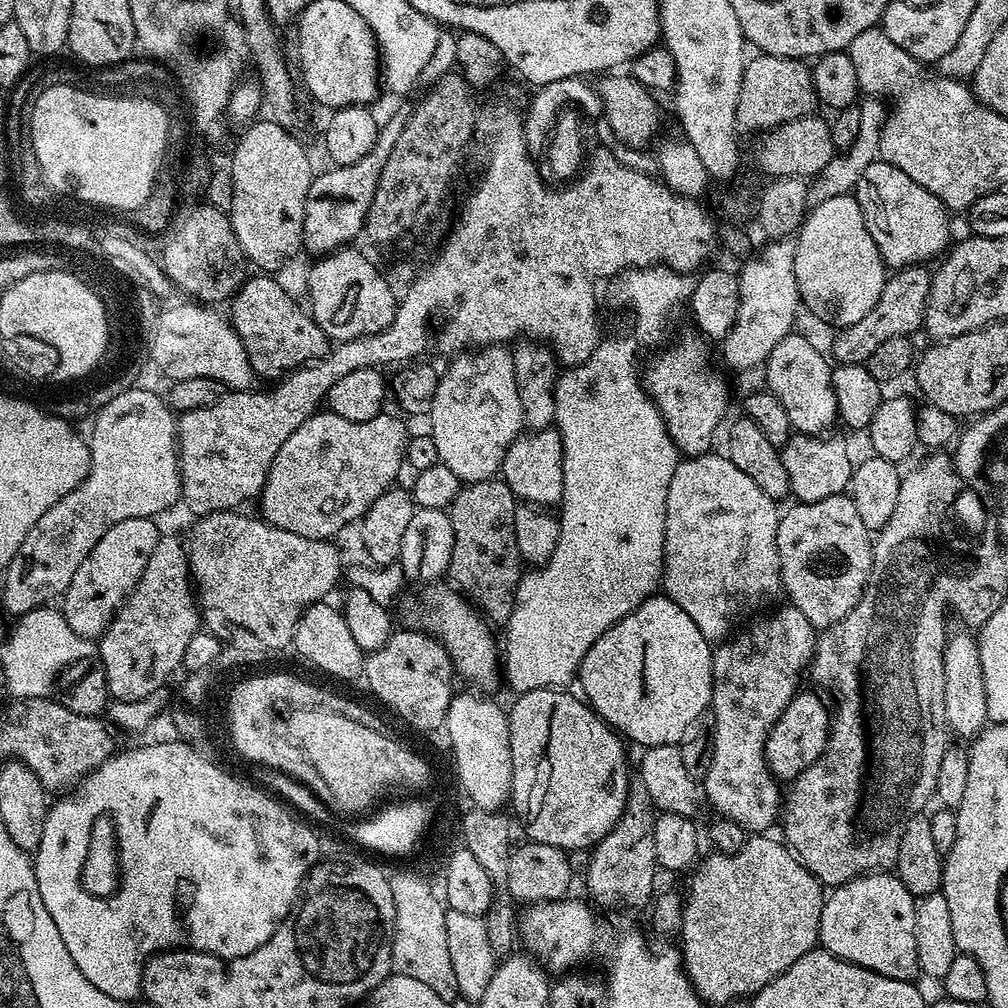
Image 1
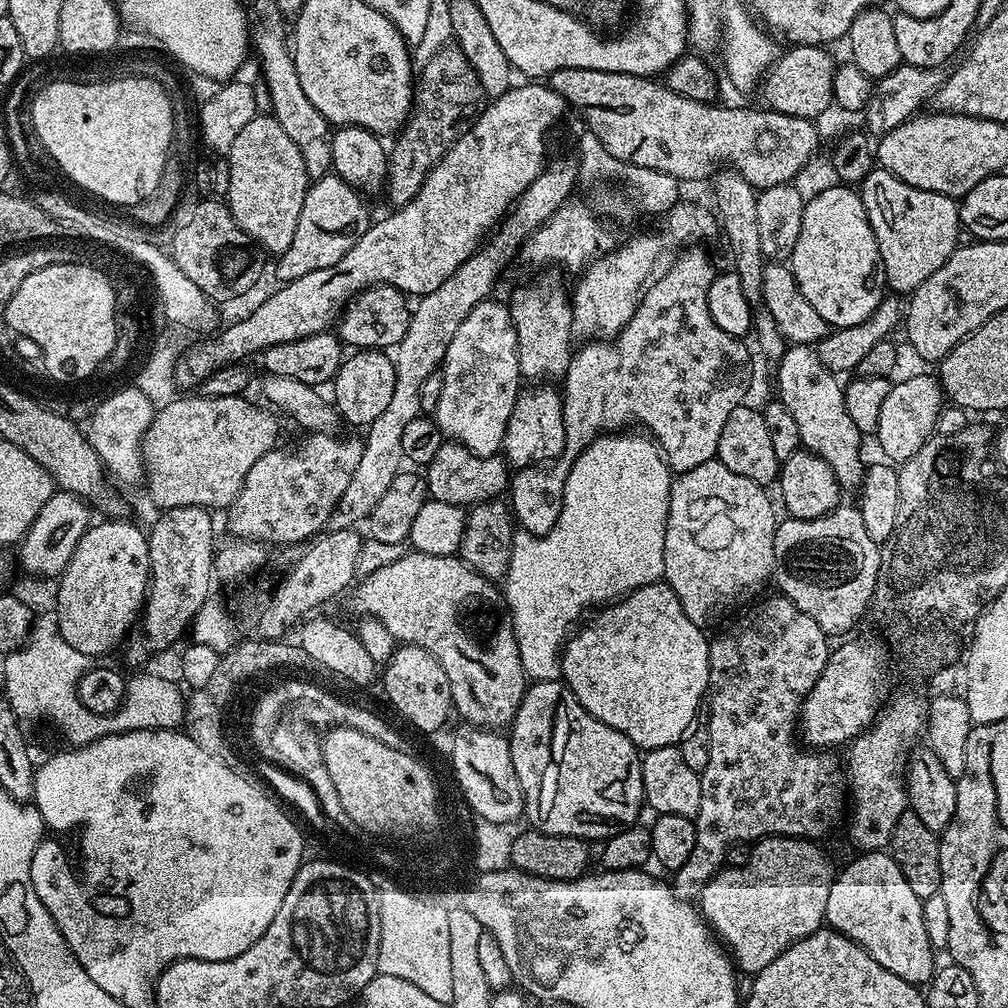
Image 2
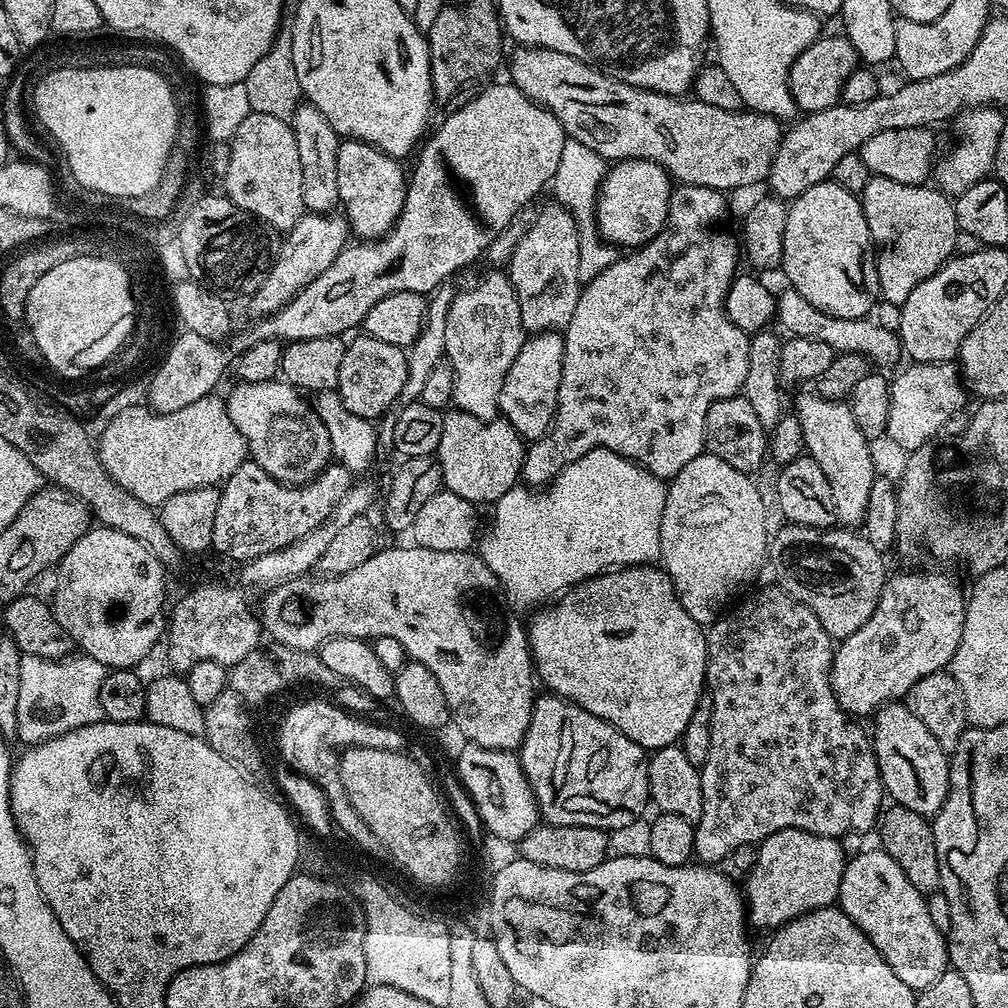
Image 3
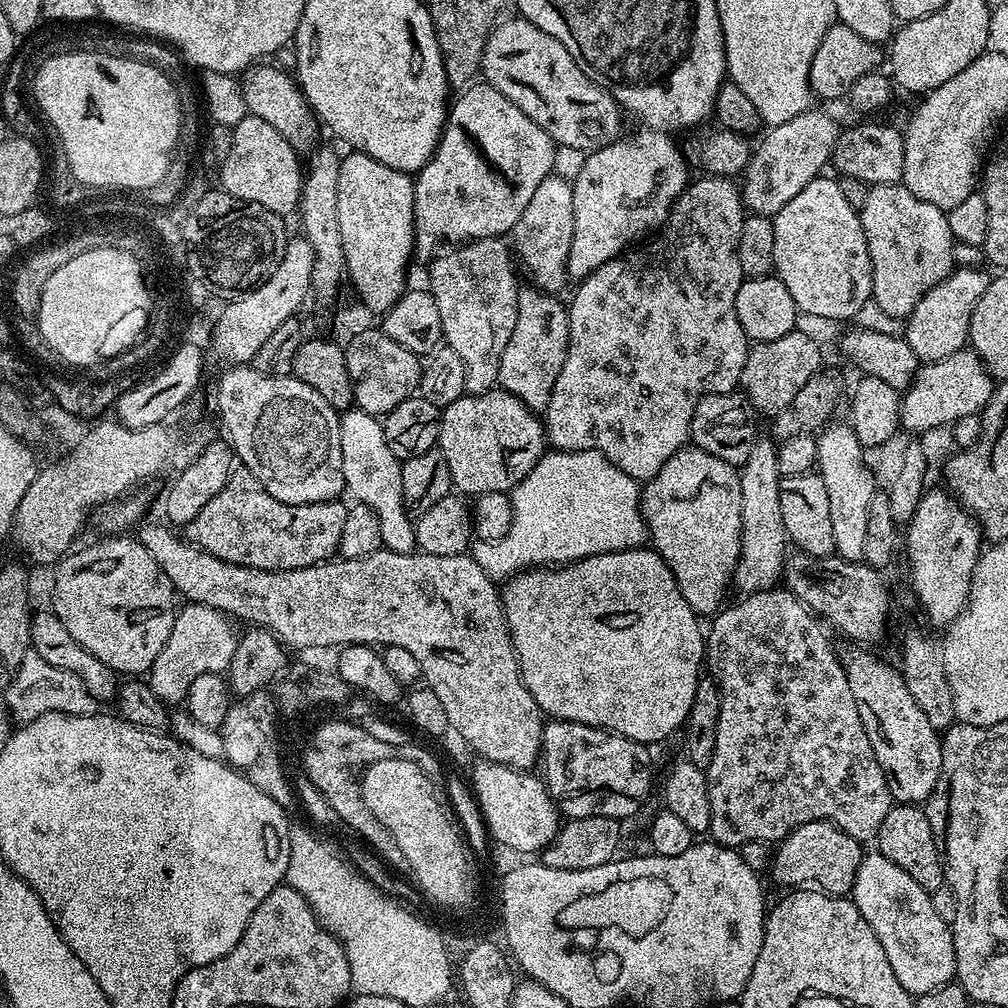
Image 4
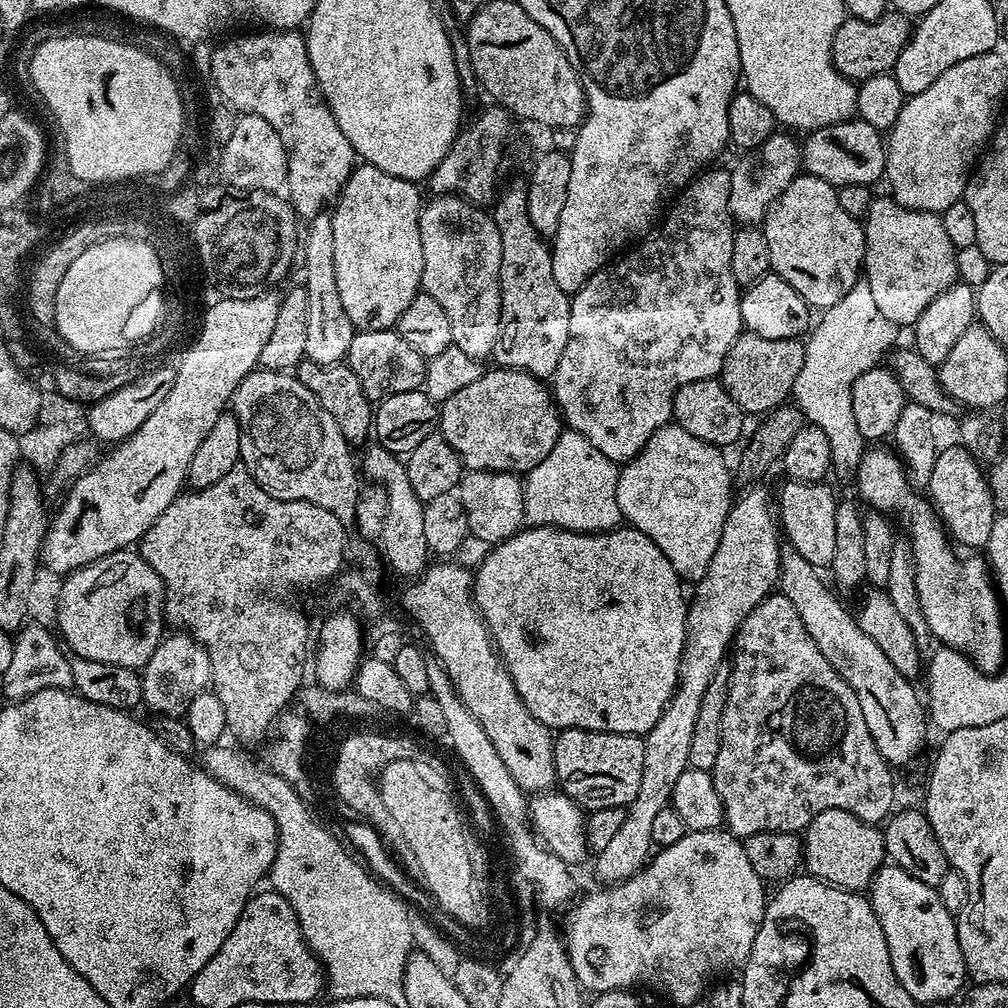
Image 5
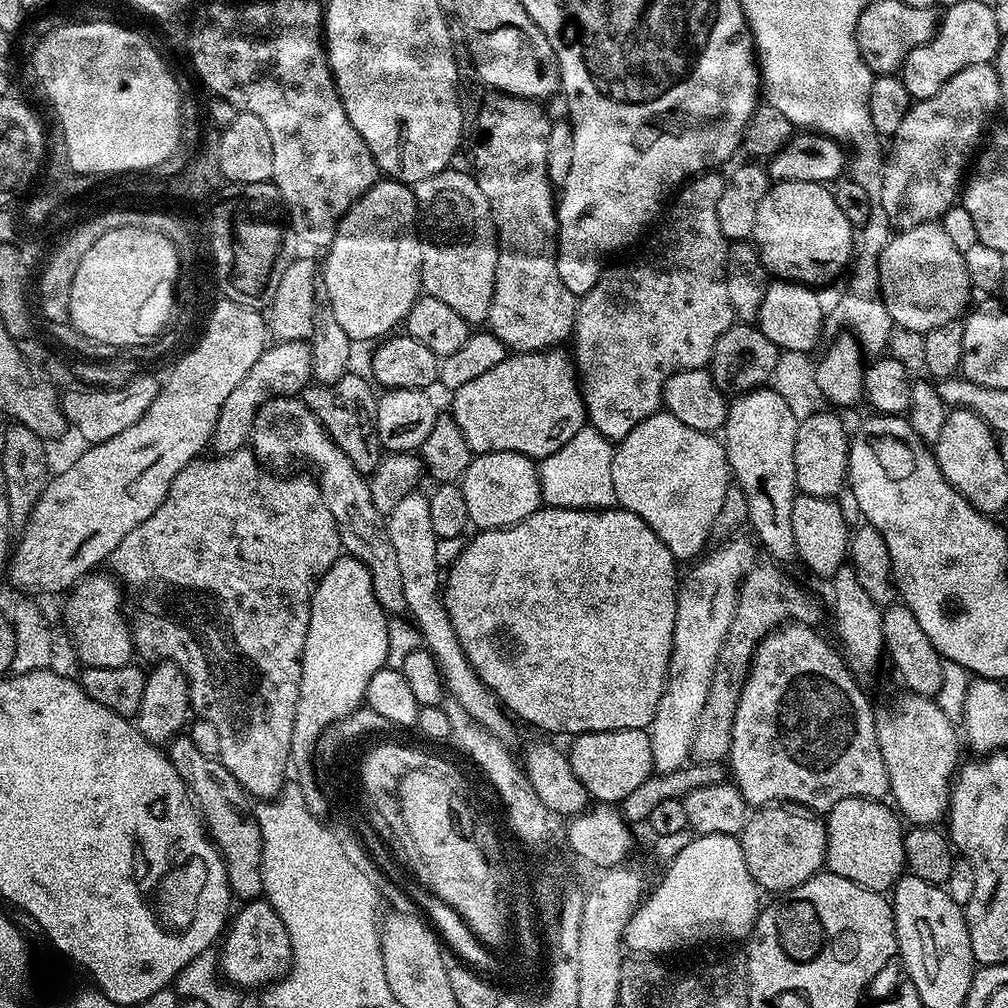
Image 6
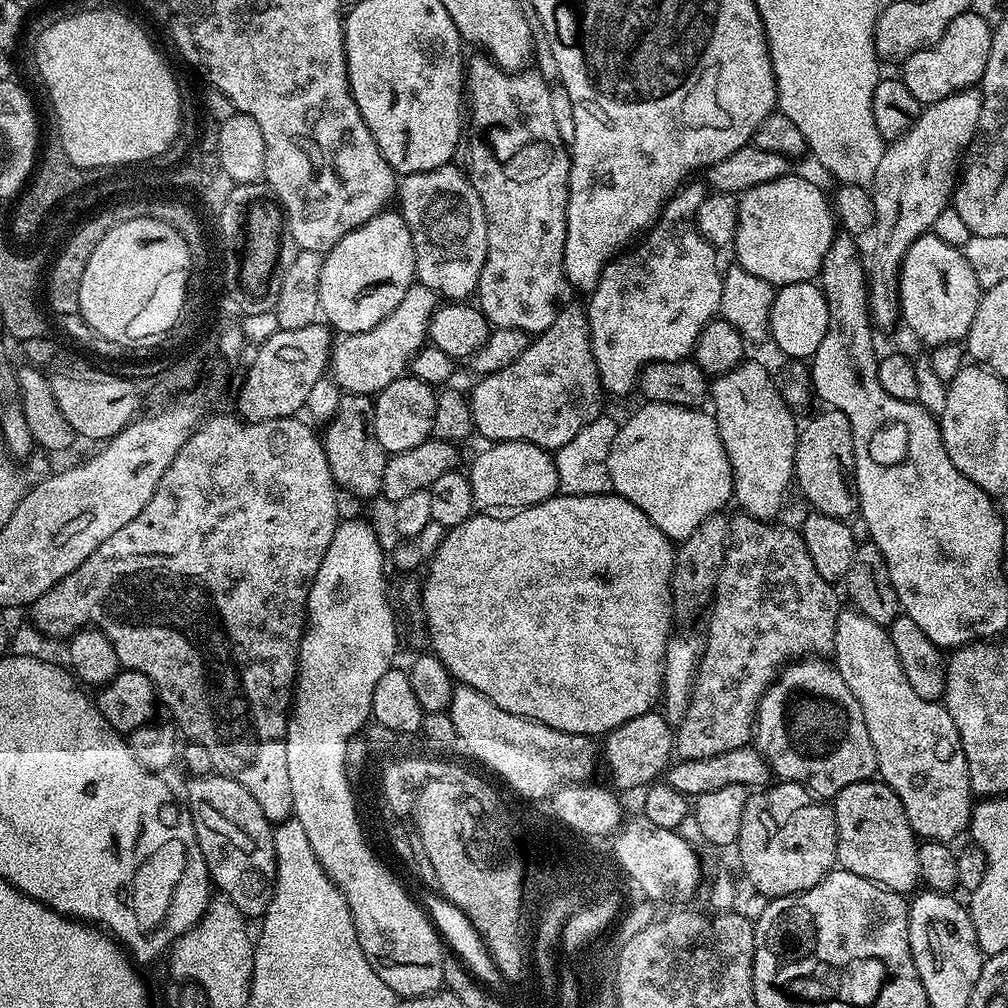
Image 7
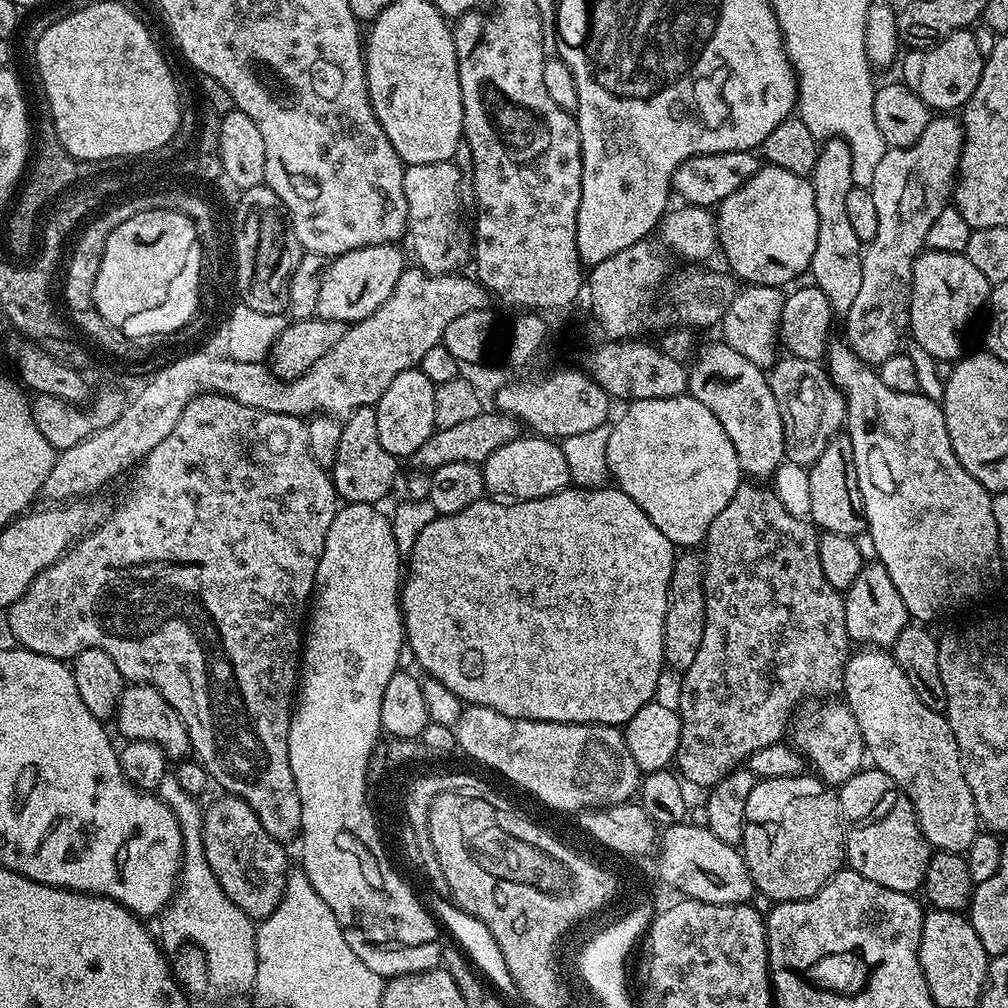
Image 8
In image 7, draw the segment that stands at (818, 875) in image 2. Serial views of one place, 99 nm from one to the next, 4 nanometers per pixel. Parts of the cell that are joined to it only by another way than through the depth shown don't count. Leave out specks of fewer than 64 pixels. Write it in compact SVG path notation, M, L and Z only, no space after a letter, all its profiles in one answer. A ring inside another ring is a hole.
M879 778L854 782L854 786L846 786L846 790L836 795L834 811L839 867L901 894L911 893L920 884L918 837L912 831L898 794L894 794L890 785Z

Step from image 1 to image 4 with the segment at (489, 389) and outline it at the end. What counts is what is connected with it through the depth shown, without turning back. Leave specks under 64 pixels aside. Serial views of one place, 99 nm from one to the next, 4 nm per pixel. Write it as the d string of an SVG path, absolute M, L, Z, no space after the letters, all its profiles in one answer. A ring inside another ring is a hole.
M500 238L470 240L449 247L452 249L441 251L428 268L427 287L434 302L438 302L438 314L442 314L443 343L458 354L466 373L464 387L469 393L497 387L502 350L514 330L518 283L512 274L513 253L504 242Z

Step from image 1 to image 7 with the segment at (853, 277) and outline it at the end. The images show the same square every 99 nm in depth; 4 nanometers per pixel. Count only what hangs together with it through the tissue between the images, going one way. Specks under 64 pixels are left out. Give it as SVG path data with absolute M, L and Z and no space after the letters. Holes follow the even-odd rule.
M789 174L774 182L762 182L762 186L746 189L739 197L738 203L740 213L734 249L736 248L735 263L739 267L774 286L811 281L823 269L832 240L838 235L838 221L829 197L828 200L824 197L823 190L814 181L807 180L804 176Z

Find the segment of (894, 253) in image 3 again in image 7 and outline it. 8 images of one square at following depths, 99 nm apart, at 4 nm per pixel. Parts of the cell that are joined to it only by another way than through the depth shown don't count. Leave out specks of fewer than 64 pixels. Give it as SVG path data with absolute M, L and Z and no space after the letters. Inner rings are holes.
M929 234L917 238L910 250L906 250L904 260L900 263L900 316L903 327L914 330L924 346L963 341L974 322L981 295L978 279L961 249L942 242L942 238L935 234Z

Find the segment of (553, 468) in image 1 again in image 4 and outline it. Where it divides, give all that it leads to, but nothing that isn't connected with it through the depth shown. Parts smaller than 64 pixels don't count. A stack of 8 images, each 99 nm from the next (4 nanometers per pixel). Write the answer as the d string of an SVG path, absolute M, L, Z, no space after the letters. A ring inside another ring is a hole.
M535 286L521 287L516 294L516 321L514 322L514 330L510 334L510 338L506 342L506 348L502 350L502 362L498 366L498 374L500 375L498 384L499 387L508 391L510 394L517 396L528 408L533 410L543 410L548 407L550 398L552 397L552 387L554 382L558 382L558 374L562 370L562 362L566 362L566 350L568 349L568 339L570 338L570 326L568 325L568 310L565 301L560 301L553 293L542 292Z

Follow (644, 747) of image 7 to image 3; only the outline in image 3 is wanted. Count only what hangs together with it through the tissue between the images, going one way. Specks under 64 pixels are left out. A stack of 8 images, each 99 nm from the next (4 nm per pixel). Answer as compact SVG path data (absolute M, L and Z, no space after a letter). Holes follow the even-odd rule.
M555 694L537 695L532 706L532 721L524 735L524 743L518 749L520 767L524 769L524 776L536 795L536 807L545 824L557 824L558 826L594 826L605 830L612 828L628 828L644 812L644 804L649 803L648 798L648 756L645 749L635 744L626 734L619 732L615 726L607 720L590 714L586 709L578 707L570 700L562 700Z

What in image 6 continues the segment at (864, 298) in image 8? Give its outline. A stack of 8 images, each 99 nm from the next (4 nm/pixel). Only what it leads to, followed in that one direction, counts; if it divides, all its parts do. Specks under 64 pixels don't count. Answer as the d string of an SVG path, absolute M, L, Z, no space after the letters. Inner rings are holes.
M992 64L958 70L934 98L913 103L906 118L902 118L902 126L898 126L895 136L891 137L892 153L887 153L884 162L878 208L884 211L883 219L893 229L939 221L946 210L957 203L970 157L981 143L980 135L988 124L988 115L995 113L999 106L998 74Z

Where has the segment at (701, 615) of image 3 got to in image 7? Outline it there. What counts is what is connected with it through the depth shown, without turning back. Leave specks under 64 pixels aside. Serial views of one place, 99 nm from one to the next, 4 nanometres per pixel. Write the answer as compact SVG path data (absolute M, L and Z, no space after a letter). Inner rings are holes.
M644 402L641 405L641 408L625 424L621 423L617 427L614 446L610 446L608 469L610 470L610 482L612 483L611 491L617 496L634 502L634 506L638 506L638 510L642 510L642 514L646 514L646 518L650 518L650 522L654 522L654 526L658 526L658 530L662 530L662 534L666 534L669 540L673 542L679 542L690 538L690 534L694 534L694 530L698 530L698 526L702 526L702 522L706 522L706 518L710 518L716 512L721 511L725 507L723 504L727 500L731 501L733 499L732 467L728 461L728 455L716 425L716 417L711 411L701 410L700 408L683 408L673 404L654 404L651 402Z

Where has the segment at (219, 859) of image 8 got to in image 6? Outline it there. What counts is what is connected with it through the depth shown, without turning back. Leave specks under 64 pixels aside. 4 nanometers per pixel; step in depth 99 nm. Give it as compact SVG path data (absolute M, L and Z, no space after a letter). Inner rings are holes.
M179 734L173 737L166 748L168 760L178 770L184 785L192 794L192 799L200 813L201 821L220 857L224 859L228 885L233 895L247 902L257 899L263 893L262 870L262 838L255 819L244 812L239 812L235 804L246 800L246 793L240 783L226 770L219 758L201 754L194 747L191 735Z

